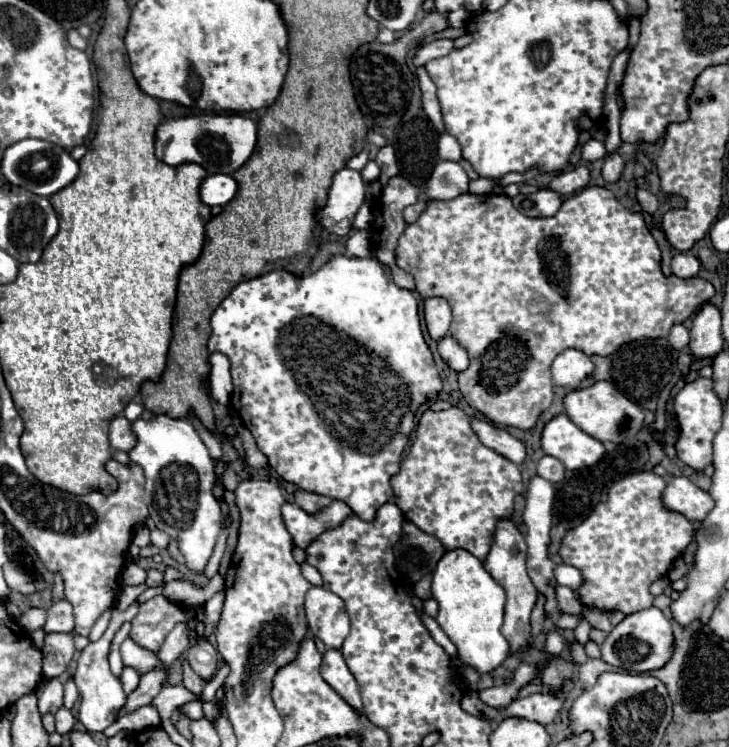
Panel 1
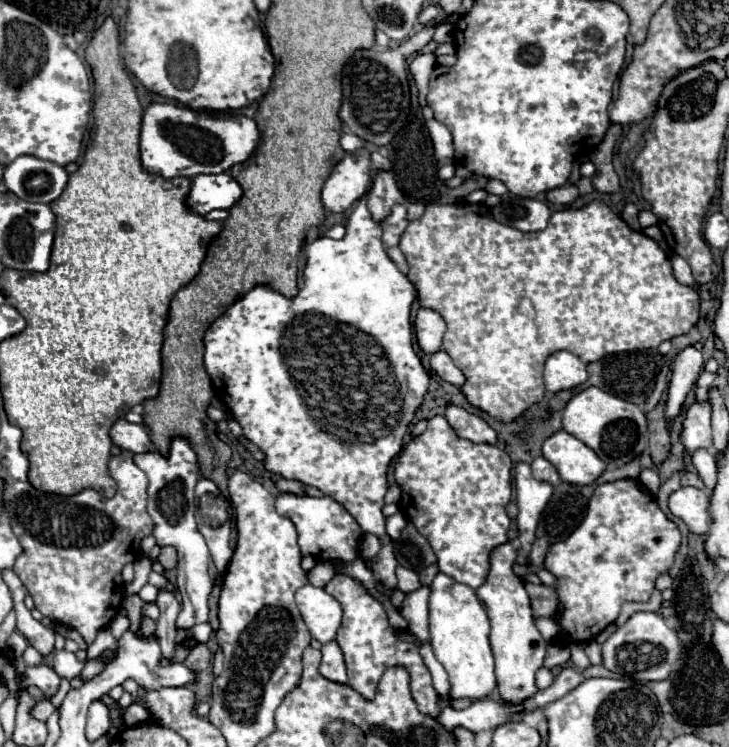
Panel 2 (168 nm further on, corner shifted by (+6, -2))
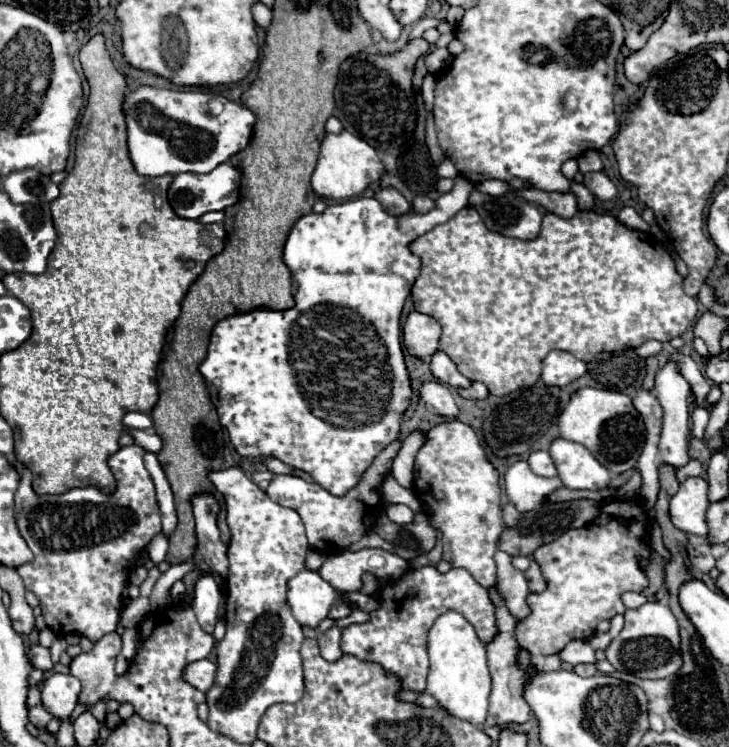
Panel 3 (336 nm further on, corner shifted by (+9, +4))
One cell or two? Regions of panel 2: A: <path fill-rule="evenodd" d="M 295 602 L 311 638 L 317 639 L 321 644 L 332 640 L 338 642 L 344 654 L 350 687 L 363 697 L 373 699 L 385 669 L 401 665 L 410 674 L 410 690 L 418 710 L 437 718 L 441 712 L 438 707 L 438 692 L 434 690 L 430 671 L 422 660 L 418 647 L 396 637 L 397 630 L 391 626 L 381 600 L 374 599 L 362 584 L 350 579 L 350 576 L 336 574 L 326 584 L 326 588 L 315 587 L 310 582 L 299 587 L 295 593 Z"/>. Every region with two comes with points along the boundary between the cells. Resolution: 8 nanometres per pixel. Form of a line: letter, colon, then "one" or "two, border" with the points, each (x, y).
A: two, border (325, 588), (341, 606), (342, 616), (335, 639)

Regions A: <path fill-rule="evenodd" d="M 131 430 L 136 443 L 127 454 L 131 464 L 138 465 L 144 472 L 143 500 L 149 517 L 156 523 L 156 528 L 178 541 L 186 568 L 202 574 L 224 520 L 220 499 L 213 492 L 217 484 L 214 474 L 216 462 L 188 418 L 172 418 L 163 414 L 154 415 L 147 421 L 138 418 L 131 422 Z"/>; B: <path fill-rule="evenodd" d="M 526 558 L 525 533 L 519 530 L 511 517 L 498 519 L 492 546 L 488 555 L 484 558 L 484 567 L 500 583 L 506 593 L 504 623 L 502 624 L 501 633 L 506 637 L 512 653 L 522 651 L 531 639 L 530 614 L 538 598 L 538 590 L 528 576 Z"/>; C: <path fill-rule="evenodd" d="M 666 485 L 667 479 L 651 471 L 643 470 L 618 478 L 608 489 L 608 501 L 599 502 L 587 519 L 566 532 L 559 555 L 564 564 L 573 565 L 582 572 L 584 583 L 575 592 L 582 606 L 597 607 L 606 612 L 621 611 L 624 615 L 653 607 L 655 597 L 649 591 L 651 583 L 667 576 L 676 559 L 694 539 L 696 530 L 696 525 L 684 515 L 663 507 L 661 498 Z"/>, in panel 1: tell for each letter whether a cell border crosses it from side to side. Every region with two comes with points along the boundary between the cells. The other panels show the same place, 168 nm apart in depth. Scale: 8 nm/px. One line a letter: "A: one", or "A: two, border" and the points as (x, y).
A: one
B: one
C: one

